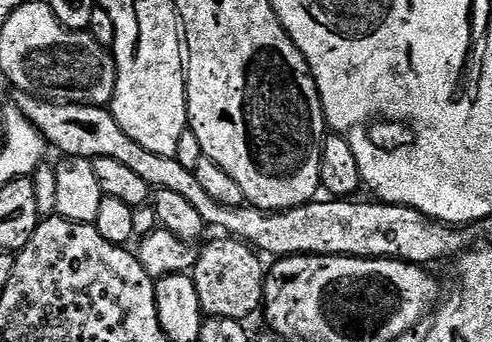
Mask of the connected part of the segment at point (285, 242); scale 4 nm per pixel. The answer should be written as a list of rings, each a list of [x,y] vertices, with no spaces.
[[[25,93],[19,94],[16,99],[17,107],[22,110],[24,117],[28,117],[28,121],[39,131],[43,139],[46,140],[47,144],[51,148],[54,147],[58,151],[63,151],[63,156],[69,157],[71,155],[78,155],[82,159],[89,159],[91,161],[98,158],[98,156],[112,157],[116,161],[123,162],[124,165],[128,165],[128,169],[135,171],[139,177],[144,180],[152,189],[161,189],[163,191],[171,191],[172,193],[180,193],[180,197],[184,197],[188,201],[192,201],[193,207],[196,208],[196,213],[200,213],[203,224],[209,225],[210,223],[214,227],[223,227],[227,236],[241,239],[251,245],[253,245],[259,252],[265,253],[270,257],[285,257],[288,255],[351,255],[352,257],[364,257],[365,259],[403,259],[406,263],[417,263],[419,265],[430,265],[433,259],[442,259],[445,255],[453,256],[455,253],[461,252],[463,248],[467,246],[465,230],[462,229],[451,229],[447,224],[440,223],[436,219],[428,218],[424,213],[420,213],[414,207],[401,207],[399,203],[383,203],[381,201],[370,201],[374,203],[353,203],[355,200],[350,197],[322,197],[317,201],[311,201],[309,203],[301,203],[298,207],[289,207],[282,211],[262,211],[259,207],[251,207],[249,205],[239,205],[236,207],[226,207],[220,201],[212,201],[211,195],[205,191],[203,186],[200,185],[200,181],[196,181],[193,170],[189,166],[185,167],[181,163],[181,158],[178,157],[160,157],[160,153],[152,153],[148,149],[144,149],[144,145],[136,145],[136,141],[132,141],[132,137],[128,137],[128,133],[124,133],[124,129],[120,129],[120,125],[115,121],[113,115],[110,114],[106,107],[89,107],[83,103],[67,103],[65,101],[55,101],[52,99],[40,99],[36,95],[27,95]]]

